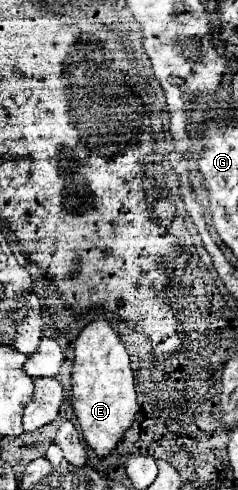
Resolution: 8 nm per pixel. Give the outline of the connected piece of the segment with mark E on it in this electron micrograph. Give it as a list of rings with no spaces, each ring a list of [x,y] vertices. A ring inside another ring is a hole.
[[[94,320],[80,332],[74,342],[74,352],[76,358],[72,368],[72,408],[80,422],[86,444],[98,458],[106,458],[124,438],[126,430],[132,428],[140,414],[130,356],[120,342],[120,336],[104,320]]]

